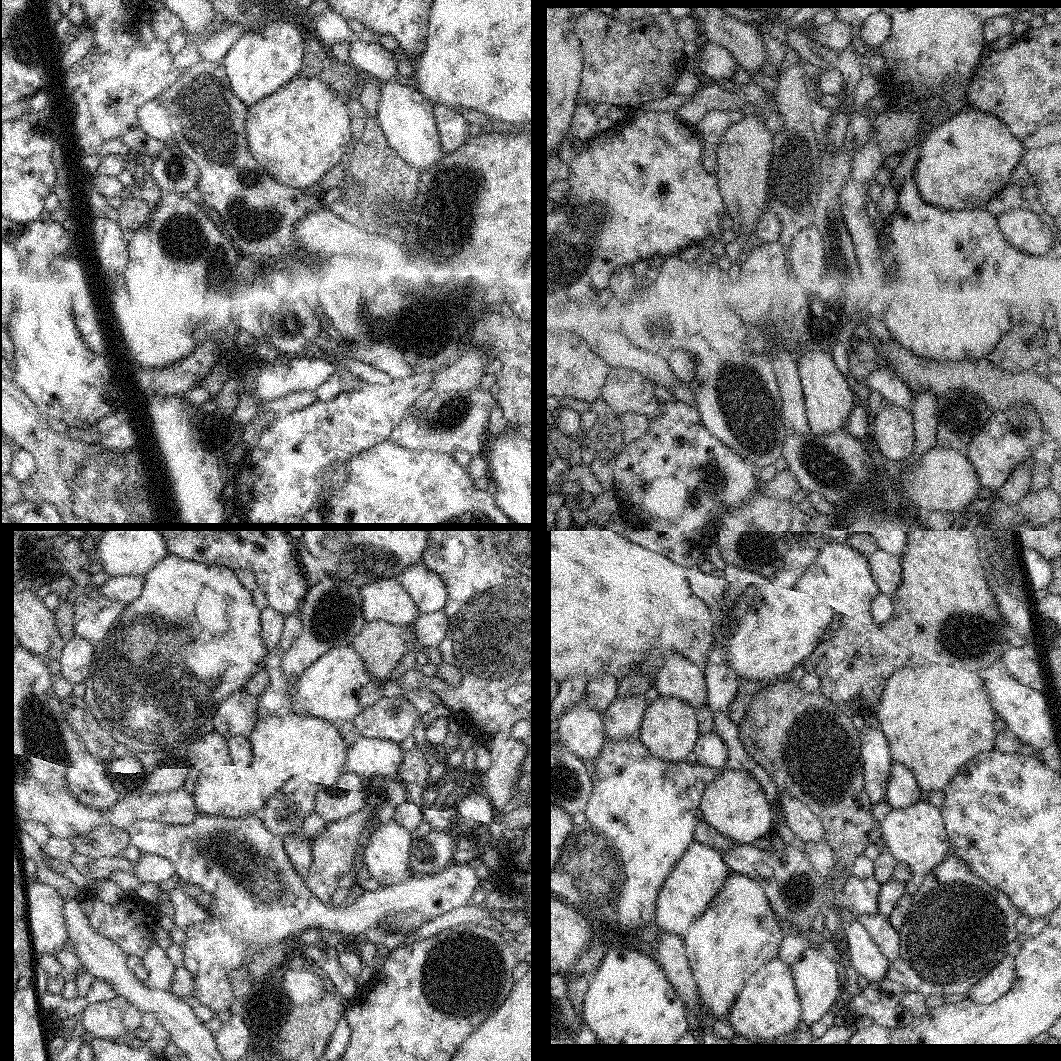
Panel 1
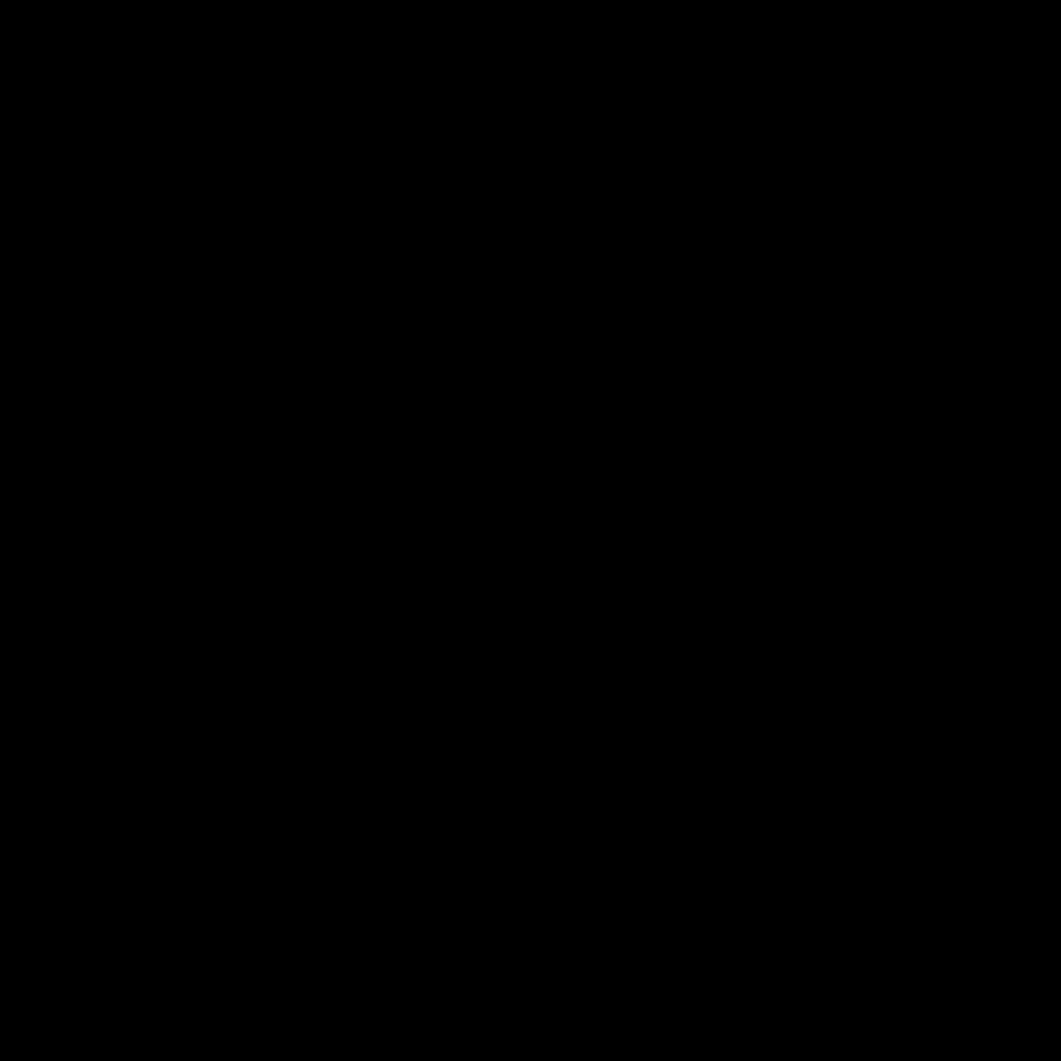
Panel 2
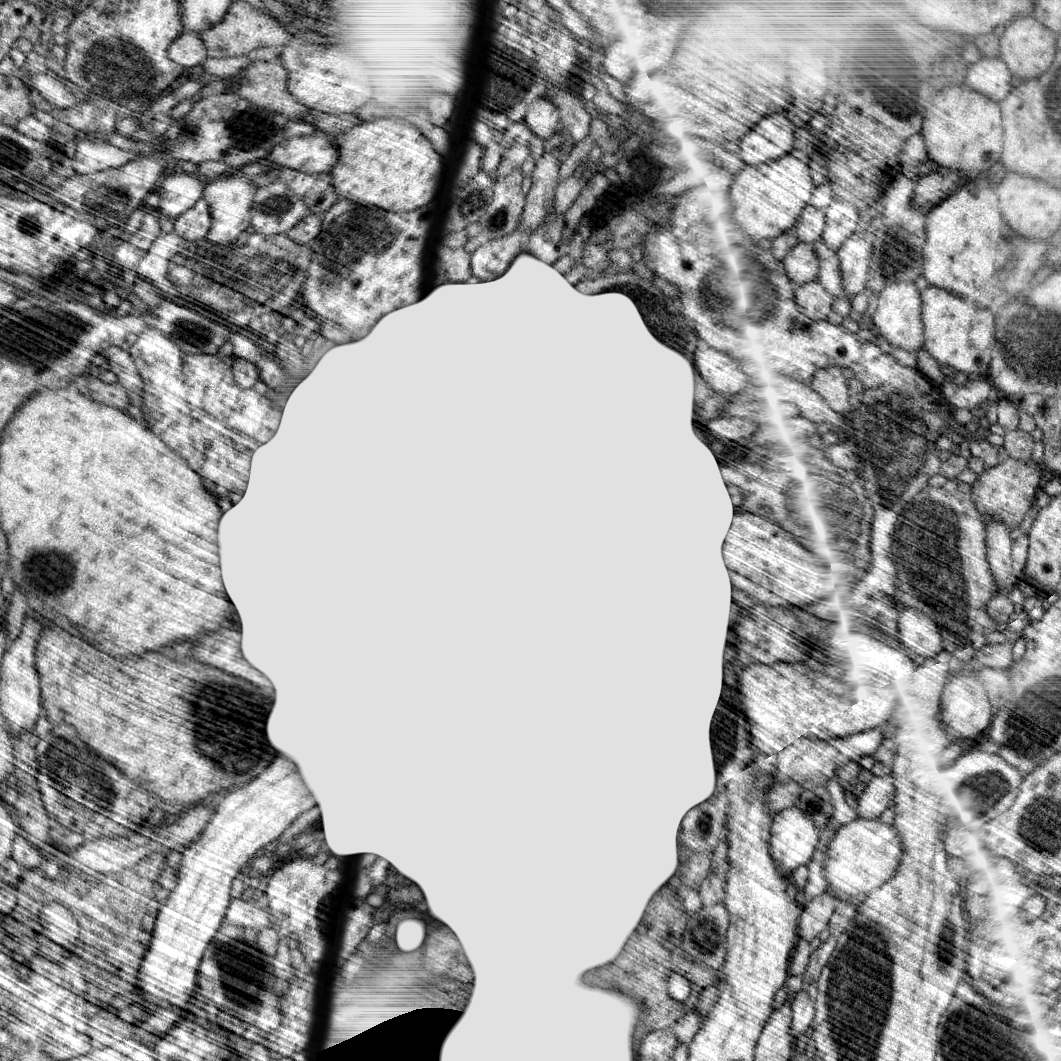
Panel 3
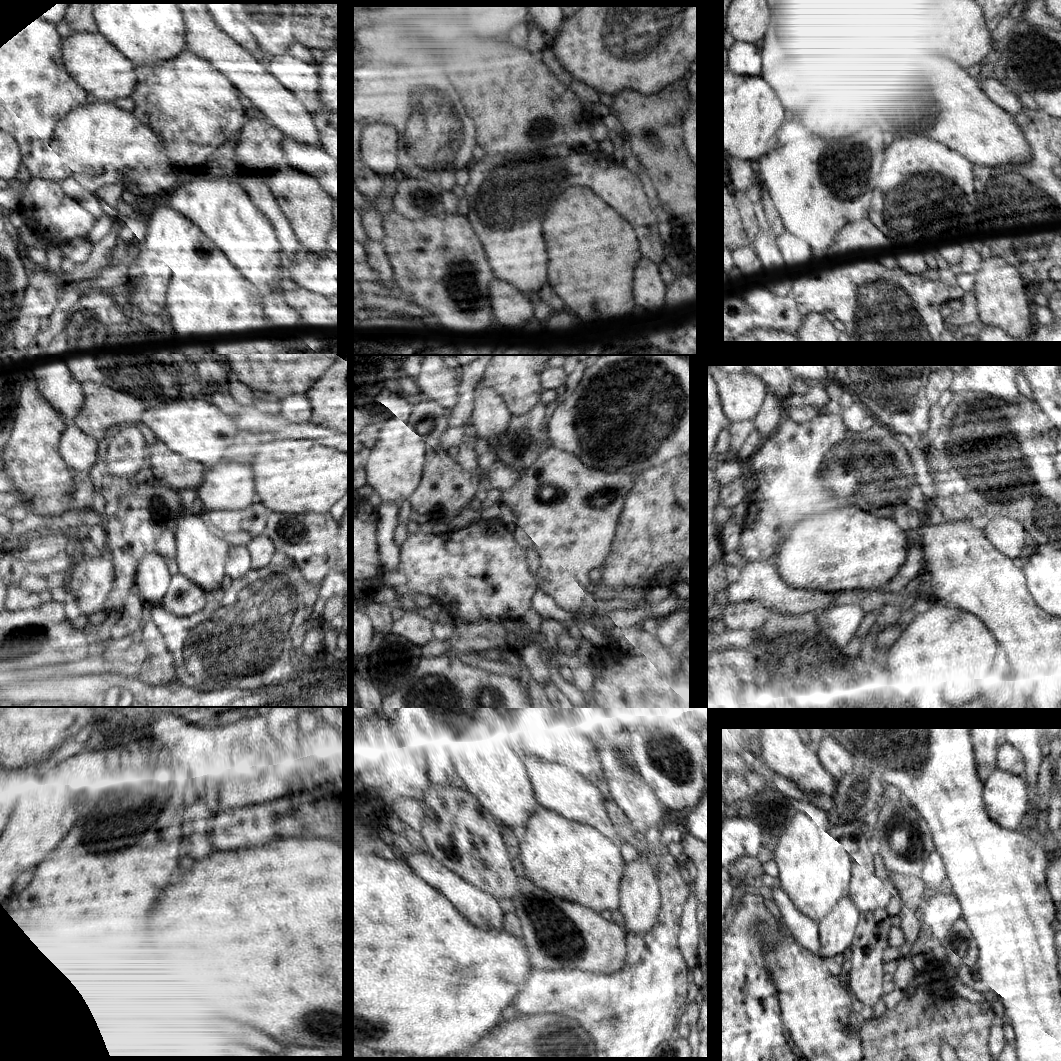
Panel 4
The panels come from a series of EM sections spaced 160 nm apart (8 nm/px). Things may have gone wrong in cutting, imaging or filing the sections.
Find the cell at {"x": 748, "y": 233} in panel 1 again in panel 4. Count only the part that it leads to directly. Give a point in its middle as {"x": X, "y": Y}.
{"x": 1000, "y": 298}

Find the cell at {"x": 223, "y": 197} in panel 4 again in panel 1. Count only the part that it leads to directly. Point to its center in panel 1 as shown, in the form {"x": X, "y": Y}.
{"x": 128, "y": 548}

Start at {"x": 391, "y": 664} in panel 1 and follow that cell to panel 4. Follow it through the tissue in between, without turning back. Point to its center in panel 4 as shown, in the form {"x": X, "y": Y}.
{"x": 170, "y": 467}

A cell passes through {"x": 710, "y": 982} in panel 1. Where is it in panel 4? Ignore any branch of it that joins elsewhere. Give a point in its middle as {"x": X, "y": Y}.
{"x": 812, "y": 188}

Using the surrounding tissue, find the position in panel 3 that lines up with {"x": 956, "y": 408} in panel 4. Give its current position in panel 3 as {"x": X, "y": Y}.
{"x": 934, "y": 502}

